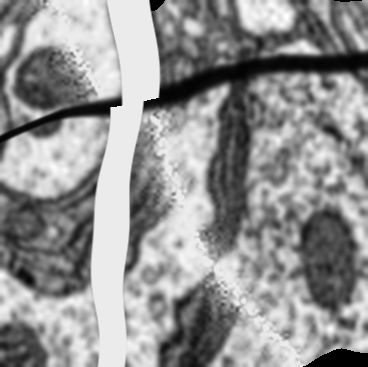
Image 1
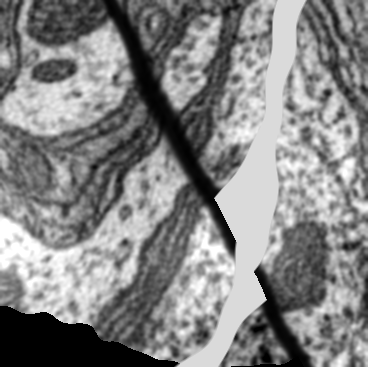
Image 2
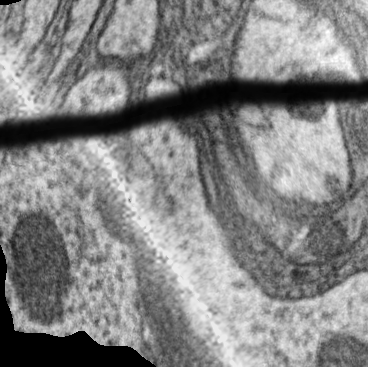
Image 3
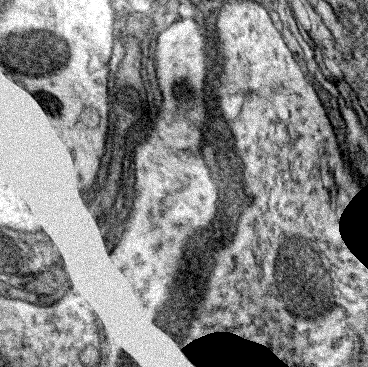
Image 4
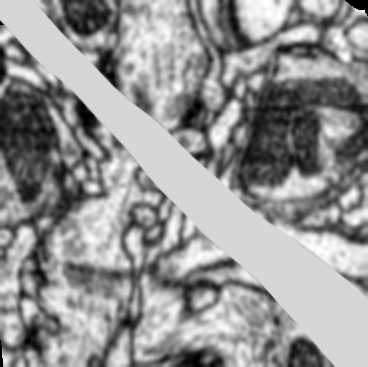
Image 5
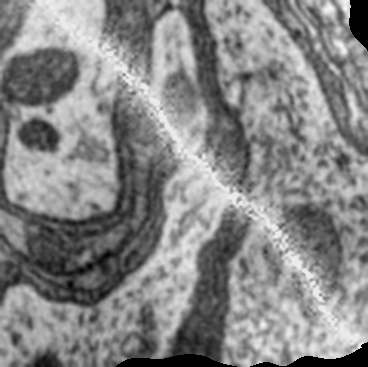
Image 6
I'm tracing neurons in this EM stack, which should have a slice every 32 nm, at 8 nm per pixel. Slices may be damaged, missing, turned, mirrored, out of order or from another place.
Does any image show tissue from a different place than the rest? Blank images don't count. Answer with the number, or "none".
5

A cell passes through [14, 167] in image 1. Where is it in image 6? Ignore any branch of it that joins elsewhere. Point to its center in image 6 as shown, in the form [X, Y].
[47, 71]

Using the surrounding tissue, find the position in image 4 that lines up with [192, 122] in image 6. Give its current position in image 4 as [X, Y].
[189, 116]

